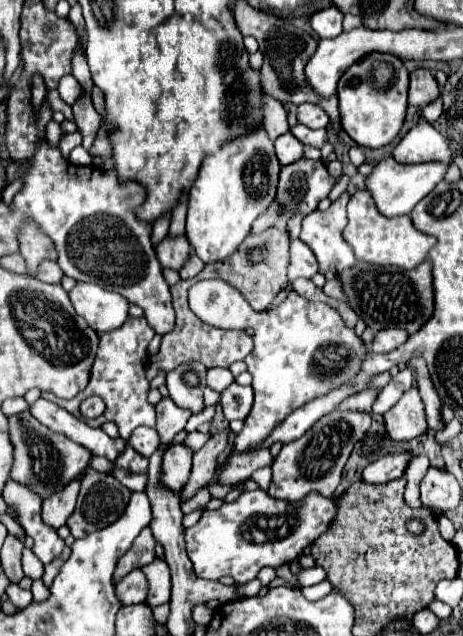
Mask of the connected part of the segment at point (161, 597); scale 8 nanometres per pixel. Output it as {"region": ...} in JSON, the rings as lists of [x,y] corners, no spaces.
{"region":[[[159,558],[154,559],[148,567],[142,567],[142,571],[148,575],[148,607],[158,607],[168,603],[171,597],[171,571],[168,564]]]}

